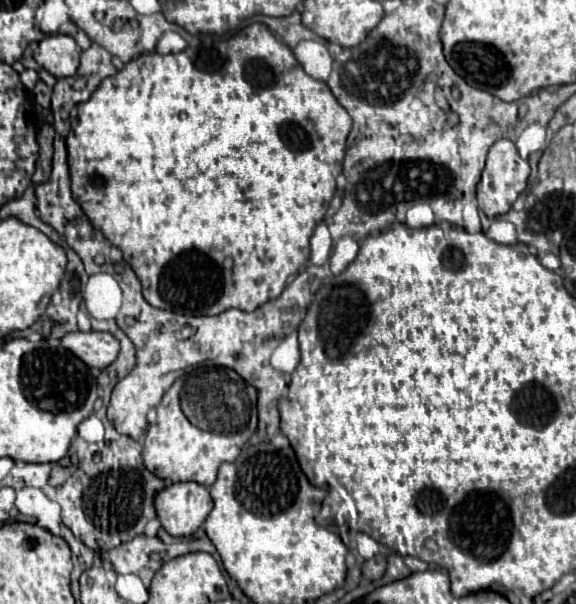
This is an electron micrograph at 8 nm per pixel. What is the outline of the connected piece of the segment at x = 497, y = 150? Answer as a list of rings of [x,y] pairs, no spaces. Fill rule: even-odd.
[[[497,140],[487,156],[487,166],[483,170],[481,182],[477,184],[477,206],[481,212],[485,212],[487,218],[497,218],[509,212],[511,204],[517,200],[517,196],[527,188],[529,178],[529,164],[523,160],[511,140]]]

